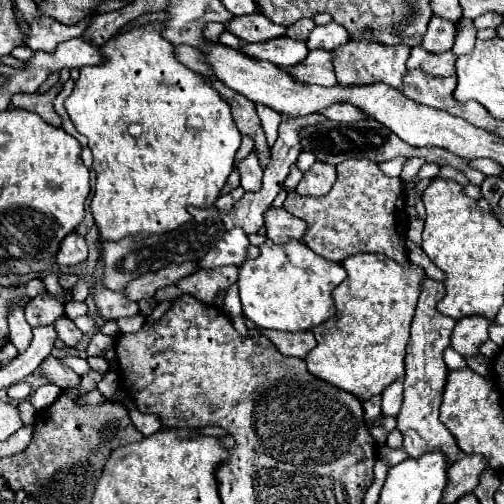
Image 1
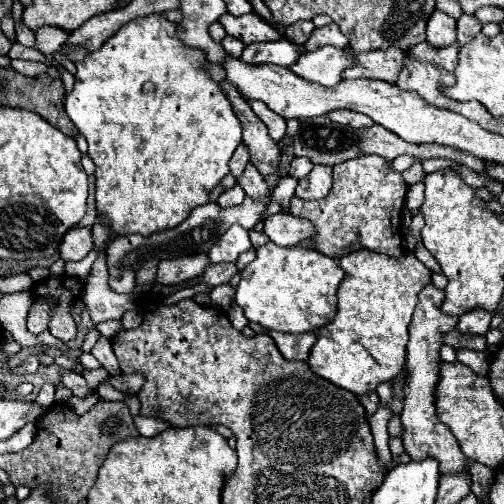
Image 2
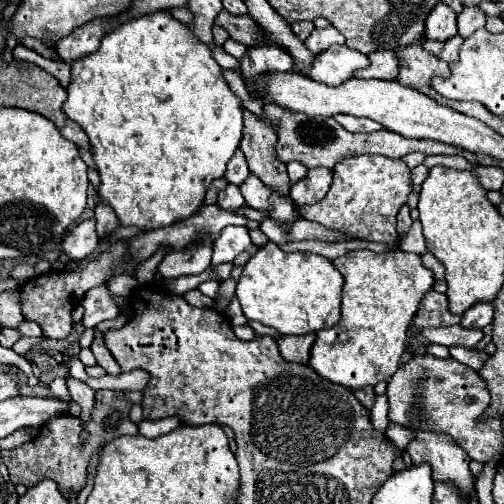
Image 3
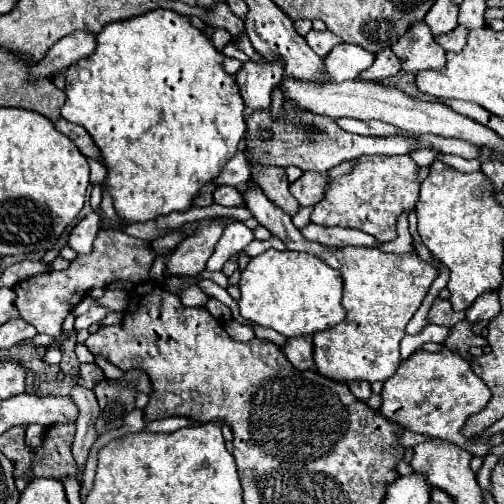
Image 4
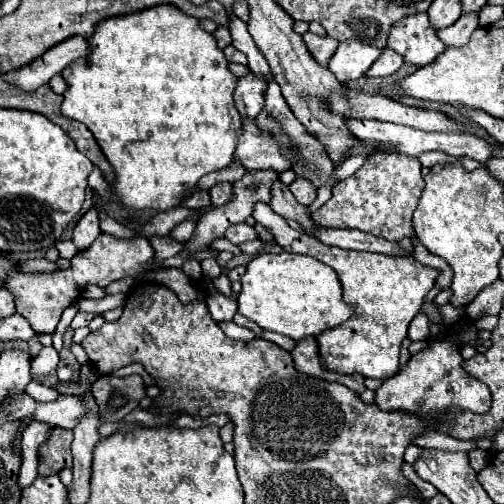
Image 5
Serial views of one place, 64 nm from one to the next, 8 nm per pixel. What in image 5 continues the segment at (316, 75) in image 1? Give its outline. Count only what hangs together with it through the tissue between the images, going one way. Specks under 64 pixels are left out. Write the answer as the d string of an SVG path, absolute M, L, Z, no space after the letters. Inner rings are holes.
M356 40L340 42L338 50L328 62L328 70L342 82L346 84L348 80L360 78L380 56L382 50L372 48L368 44L360 44Z

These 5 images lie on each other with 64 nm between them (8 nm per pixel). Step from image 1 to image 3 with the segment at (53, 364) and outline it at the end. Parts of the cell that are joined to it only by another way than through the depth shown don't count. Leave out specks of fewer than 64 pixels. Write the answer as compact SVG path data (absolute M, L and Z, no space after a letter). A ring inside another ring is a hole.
M72 376L66 378L66 384L68 384L68 390L70 390L72 400L82 406L82 416L80 416L80 418L86 422L86 420L88 420L88 414L90 414L90 410L92 410L92 406L94 406L94 394L96 394L96 392L94 392L86 382L76 380L76 378L72 378Z

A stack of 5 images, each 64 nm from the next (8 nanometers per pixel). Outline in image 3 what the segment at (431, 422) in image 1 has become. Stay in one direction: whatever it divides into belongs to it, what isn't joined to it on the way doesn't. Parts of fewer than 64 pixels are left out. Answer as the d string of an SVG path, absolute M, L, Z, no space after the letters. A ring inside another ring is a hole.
M428 290L412 320L410 336L418 336L426 328L442 328L442 326L460 324L460 318L462 316L448 312L448 300L444 294L438 294L436 290ZM412 428L414 438L406 446L406 452L412 458L412 464L430 462L436 482L456 482L460 490L466 496L474 494L472 486L472 474L468 468L470 458L462 452L462 448L452 440L452 436L424 430L424 428Z

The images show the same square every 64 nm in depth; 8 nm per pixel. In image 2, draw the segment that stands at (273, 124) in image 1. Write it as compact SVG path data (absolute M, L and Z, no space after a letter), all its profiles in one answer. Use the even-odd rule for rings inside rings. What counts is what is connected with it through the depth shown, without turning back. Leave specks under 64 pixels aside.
M248 100L248 102L252 106L252 110L254 110L254 114L266 124L270 138L274 142L278 142L286 134L286 120L282 116L276 116L276 112L272 112L264 102L258 102L258 100L256 102L254 100Z

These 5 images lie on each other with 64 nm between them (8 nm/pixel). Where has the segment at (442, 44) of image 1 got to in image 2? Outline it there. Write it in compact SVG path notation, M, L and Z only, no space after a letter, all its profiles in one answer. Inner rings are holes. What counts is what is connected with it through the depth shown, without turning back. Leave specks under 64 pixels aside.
M434 12L428 20L428 38L426 42L434 48L446 48L456 42L456 20L444 12Z

